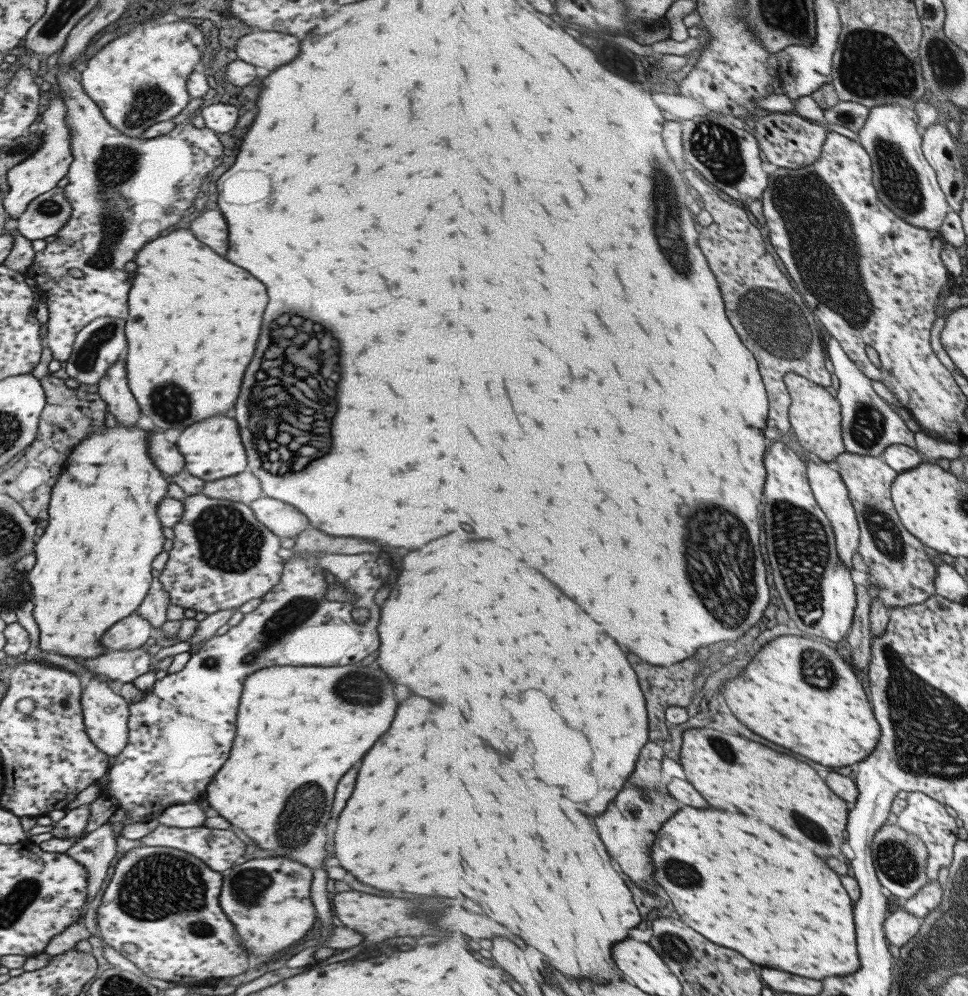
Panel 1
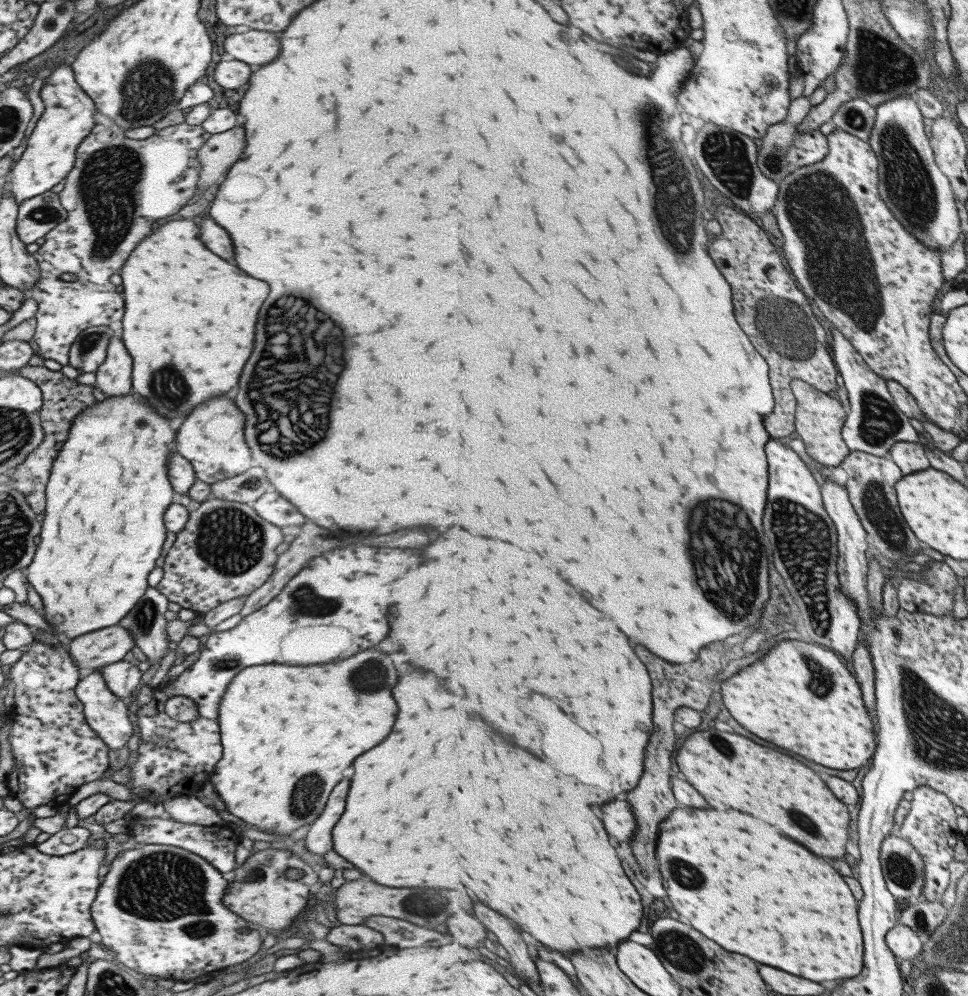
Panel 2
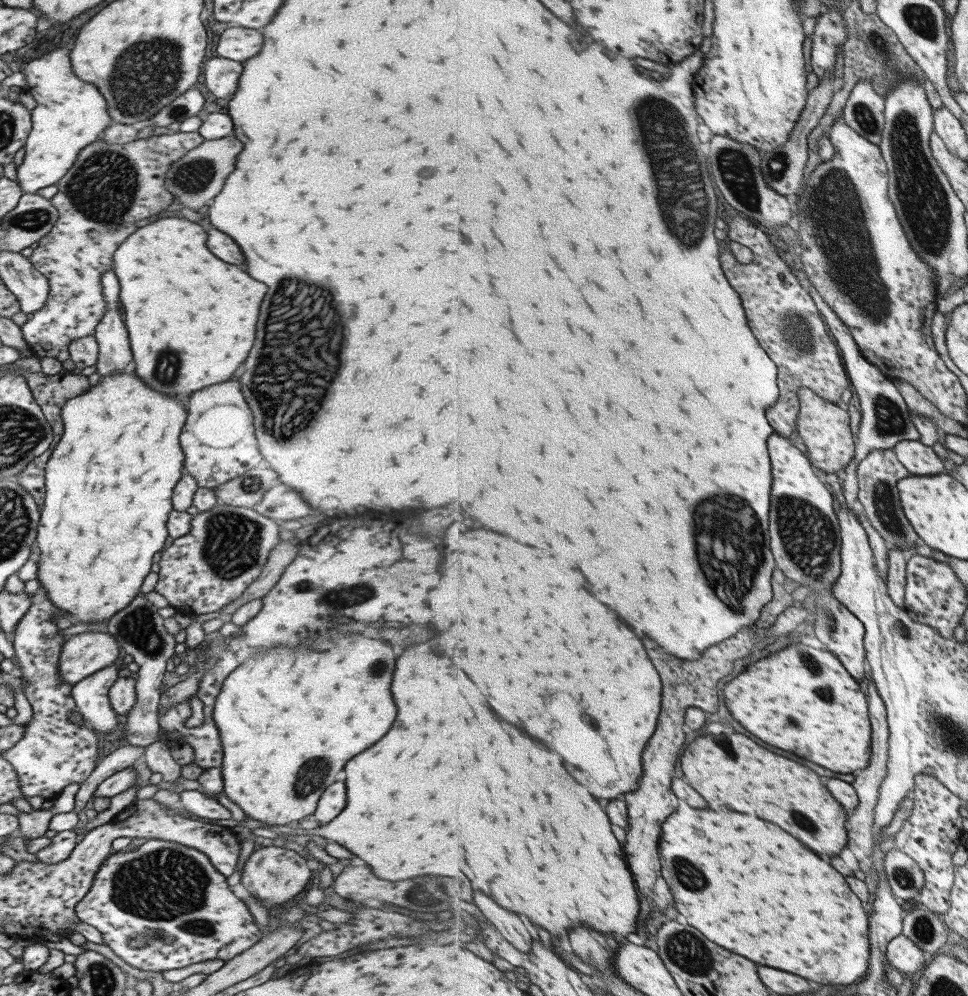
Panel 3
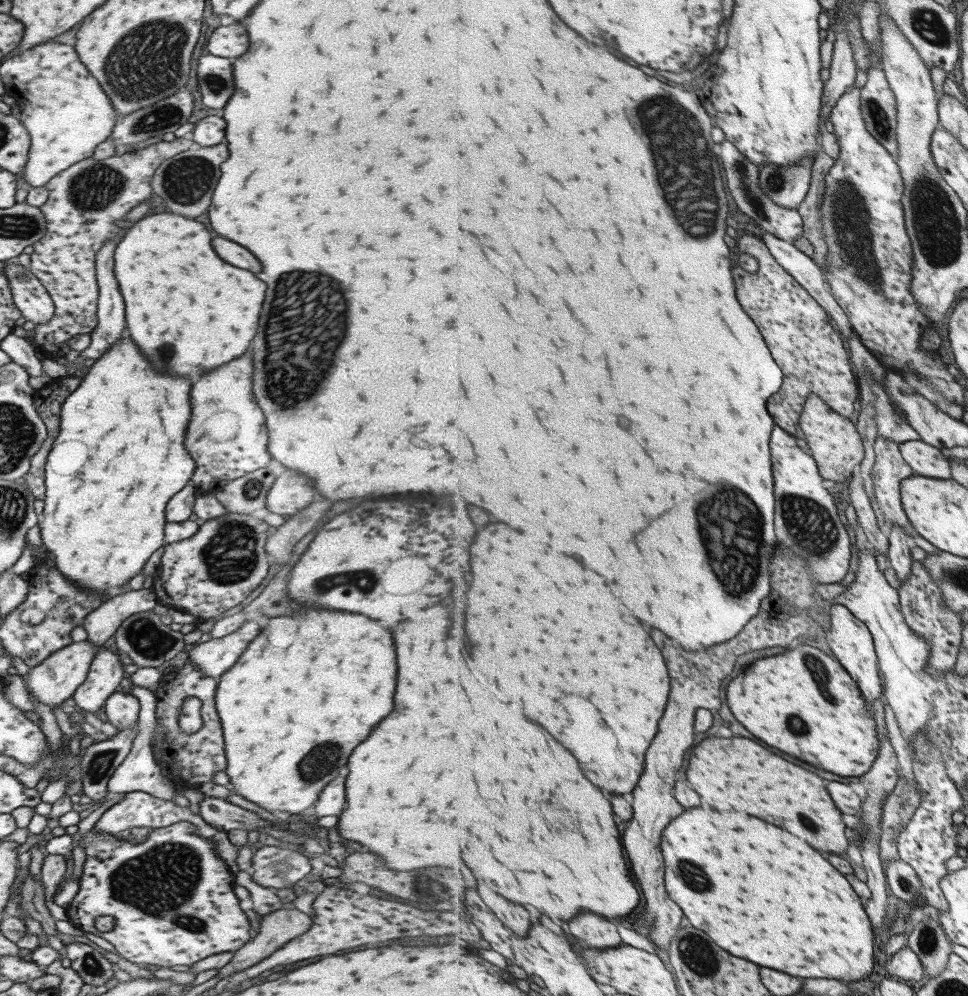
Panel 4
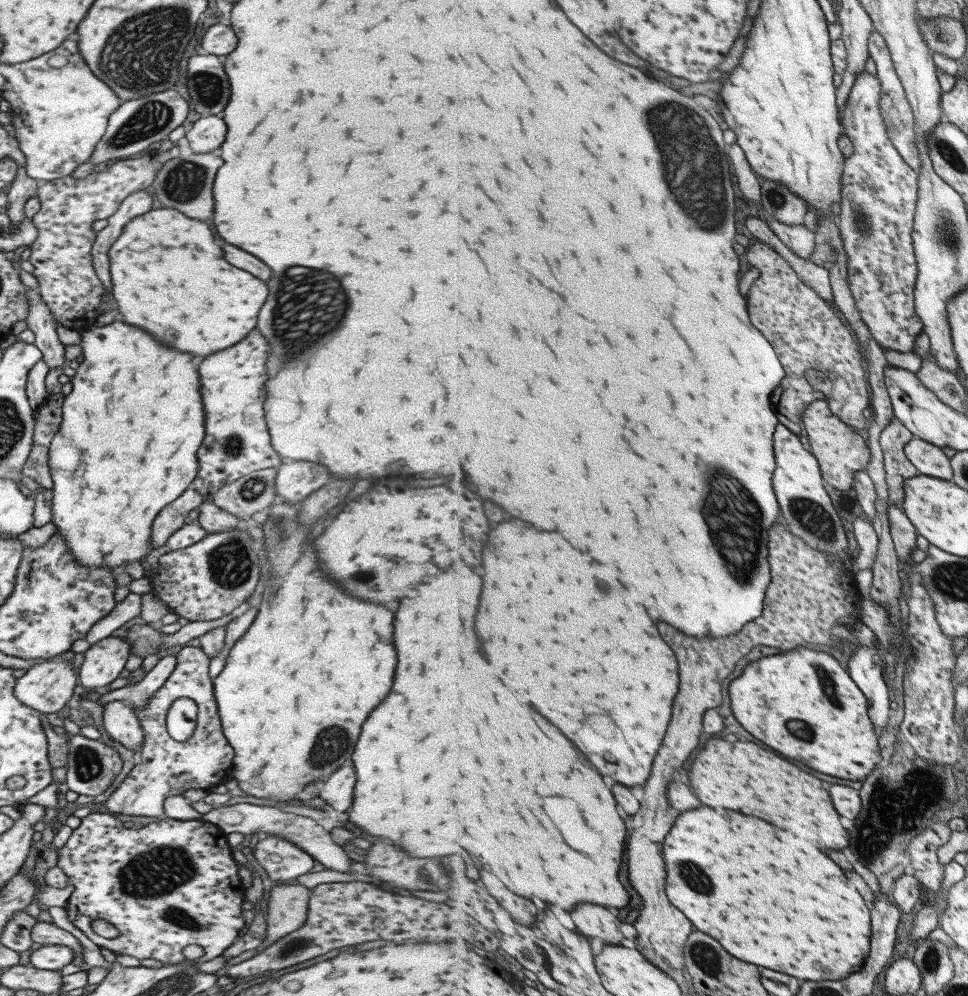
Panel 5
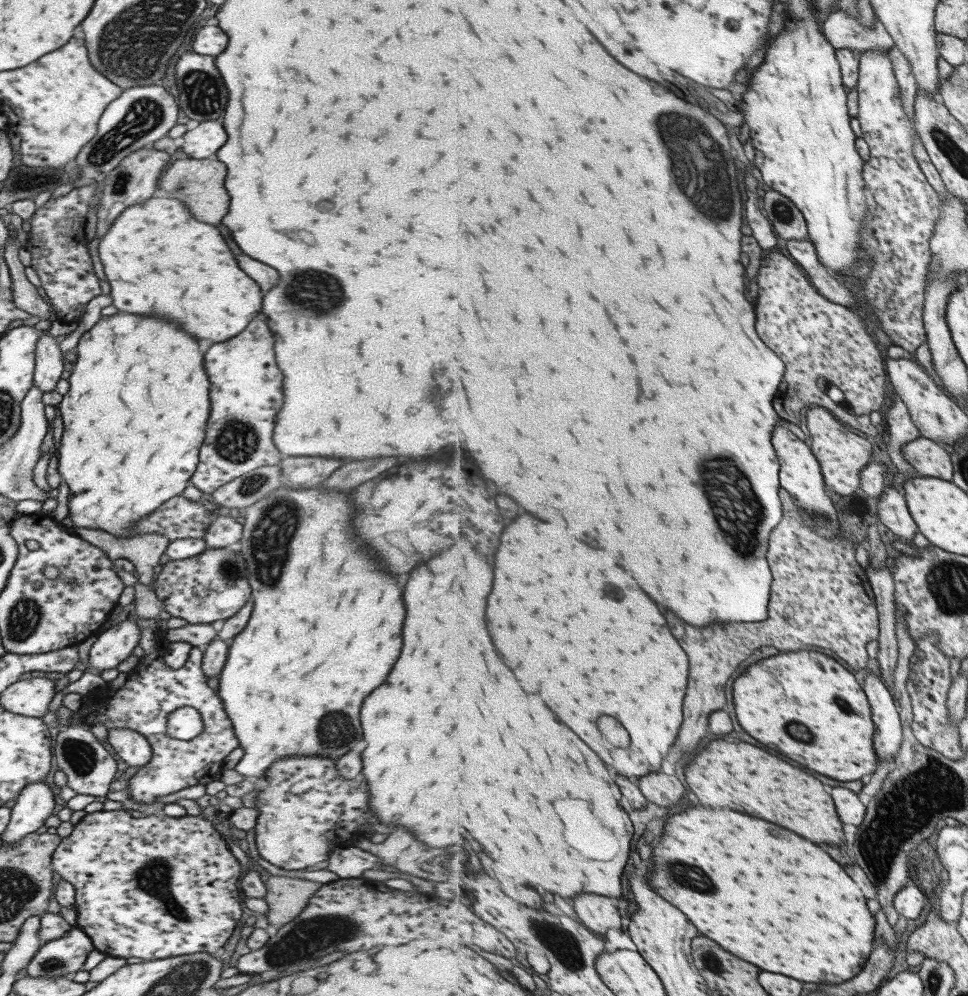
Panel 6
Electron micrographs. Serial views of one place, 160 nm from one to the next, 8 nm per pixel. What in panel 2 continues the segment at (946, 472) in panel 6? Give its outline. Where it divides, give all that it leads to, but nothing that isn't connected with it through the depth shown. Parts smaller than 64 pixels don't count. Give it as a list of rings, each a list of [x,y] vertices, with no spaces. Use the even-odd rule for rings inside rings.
[[[895,443],[889,455],[902,468],[904,475],[925,471],[934,466],[933,458],[921,443]]]

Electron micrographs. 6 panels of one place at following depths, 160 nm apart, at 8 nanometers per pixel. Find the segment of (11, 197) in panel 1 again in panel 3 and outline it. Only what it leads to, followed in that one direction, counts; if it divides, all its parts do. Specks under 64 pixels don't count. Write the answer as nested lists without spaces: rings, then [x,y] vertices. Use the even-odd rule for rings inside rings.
[[[59,47],[46,52],[39,58],[24,62],[18,69],[18,75],[24,77],[26,85],[21,88],[31,94],[35,100],[35,107],[30,111],[31,128],[23,147],[23,160],[16,169],[16,179],[23,193],[34,193],[38,188],[55,185],[69,170],[80,150],[101,137],[102,133],[112,124],[108,115],[108,108],[101,94],[95,90],[93,84],[85,82],[72,71],[69,49]]]

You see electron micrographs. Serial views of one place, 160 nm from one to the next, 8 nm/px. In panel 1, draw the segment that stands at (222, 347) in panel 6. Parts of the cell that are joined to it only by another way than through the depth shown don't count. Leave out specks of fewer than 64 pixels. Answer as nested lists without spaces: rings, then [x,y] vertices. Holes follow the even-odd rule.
[[[213,416],[187,426],[173,441],[184,460],[184,470],[195,479],[203,482],[218,480],[243,472],[245,450],[237,432],[237,424],[227,416]]]

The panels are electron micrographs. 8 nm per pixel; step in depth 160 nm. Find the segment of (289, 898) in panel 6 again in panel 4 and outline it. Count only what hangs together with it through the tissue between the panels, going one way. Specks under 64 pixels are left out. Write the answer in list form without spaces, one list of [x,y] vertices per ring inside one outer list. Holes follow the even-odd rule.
[[[285,904],[264,915],[259,922],[255,937],[240,946],[215,976],[225,978],[231,973],[259,964],[267,956],[271,956],[274,950],[303,934],[310,927],[311,919],[292,905]]]

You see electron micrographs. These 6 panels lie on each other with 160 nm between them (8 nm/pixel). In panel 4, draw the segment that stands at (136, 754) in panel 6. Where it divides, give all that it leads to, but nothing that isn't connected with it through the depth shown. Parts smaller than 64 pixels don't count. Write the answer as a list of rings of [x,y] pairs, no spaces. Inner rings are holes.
[[[115,691],[105,699],[103,710],[107,722],[118,731],[136,726],[139,703],[132,694]]]

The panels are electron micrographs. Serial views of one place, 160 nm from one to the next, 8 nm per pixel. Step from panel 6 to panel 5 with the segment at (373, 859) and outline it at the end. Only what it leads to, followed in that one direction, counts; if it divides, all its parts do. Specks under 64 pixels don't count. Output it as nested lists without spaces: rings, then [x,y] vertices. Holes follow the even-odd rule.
[[[237,803],[226,806],[213,807],[211,811],[201,815],[201,820],[217,826],[225,835],[238,832],[241,835],[253,835],[262,832],[267,836],[277,836],[283,840],[296,844],[299,850],[309,854],[314,861],[321,864],[325,869],[335,870],[335,872],[348,872],[352,860],[344,854],[341,846],[338,846],[331,836],[317,825],[311,818],[289,813],[288,810],[279,810],[274,806],[260,806],[253,804]]]

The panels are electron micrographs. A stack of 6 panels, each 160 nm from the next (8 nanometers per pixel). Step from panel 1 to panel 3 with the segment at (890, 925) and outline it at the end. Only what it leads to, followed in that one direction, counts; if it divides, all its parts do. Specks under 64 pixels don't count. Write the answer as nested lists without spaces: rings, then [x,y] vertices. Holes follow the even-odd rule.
[[[903,933],[889,943],[889,963],[904,974],[911,975],[923,970],[930,959],[914,940]]]

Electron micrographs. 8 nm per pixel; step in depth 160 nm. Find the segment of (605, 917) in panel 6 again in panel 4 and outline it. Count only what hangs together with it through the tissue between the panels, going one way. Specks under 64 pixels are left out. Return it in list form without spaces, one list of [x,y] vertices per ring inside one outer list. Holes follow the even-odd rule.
[[[583,912],[581,916],[575,916],[571,920],[571,934],[579,938],[580,946],[583,942],[587,942],[593,949],[623,945],[619,936],[619,928],[607,918],[593,914],[593,912]]]

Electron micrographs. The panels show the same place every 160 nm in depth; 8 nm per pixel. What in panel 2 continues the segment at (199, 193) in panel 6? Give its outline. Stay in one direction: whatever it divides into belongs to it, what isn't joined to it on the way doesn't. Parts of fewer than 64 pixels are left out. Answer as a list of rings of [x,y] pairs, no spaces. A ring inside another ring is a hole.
[[[241,121],[220,134],[209,135],[196,150],[198,160],[197,190],[207,190],[211,184],[223,182],[223,176],[229,166],[239,158],[245,148]]]

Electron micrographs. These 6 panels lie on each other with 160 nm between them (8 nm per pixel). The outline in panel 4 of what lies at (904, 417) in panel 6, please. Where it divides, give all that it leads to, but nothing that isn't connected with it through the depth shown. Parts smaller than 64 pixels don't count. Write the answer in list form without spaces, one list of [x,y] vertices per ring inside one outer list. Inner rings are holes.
[[[879,436],[874,447],[877,460],[871,472],[876,492],[873,504],[879,503],[891,524],[902,526],[912,537],[919,536],[904,509],[901,492],[901,482],[912,478],[916,472],[904,459],[895,439]]]

